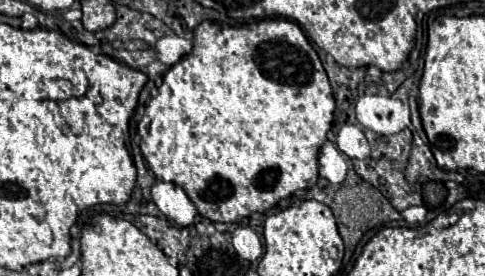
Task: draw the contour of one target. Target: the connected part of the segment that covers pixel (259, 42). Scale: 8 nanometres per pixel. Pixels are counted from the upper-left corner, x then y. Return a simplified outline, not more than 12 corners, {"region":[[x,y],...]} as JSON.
{"region":[[288,19],[204,21],[138,123],[236,223],[318,181],[334,119]]}

